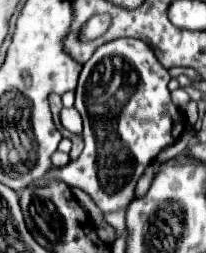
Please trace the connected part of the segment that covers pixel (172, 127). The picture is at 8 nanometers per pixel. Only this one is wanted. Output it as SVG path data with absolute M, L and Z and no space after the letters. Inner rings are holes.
M119 38L99 46L83 64L75 90L75 108L83 118L85 148L75 162L31 182L29 188L43 188L51 182L73 184L87 192L101 212L115 212L135 198L135 184L155 156L177 142L187 120L171 102L167 90L171 76L153 58L151 48L135 38Z

